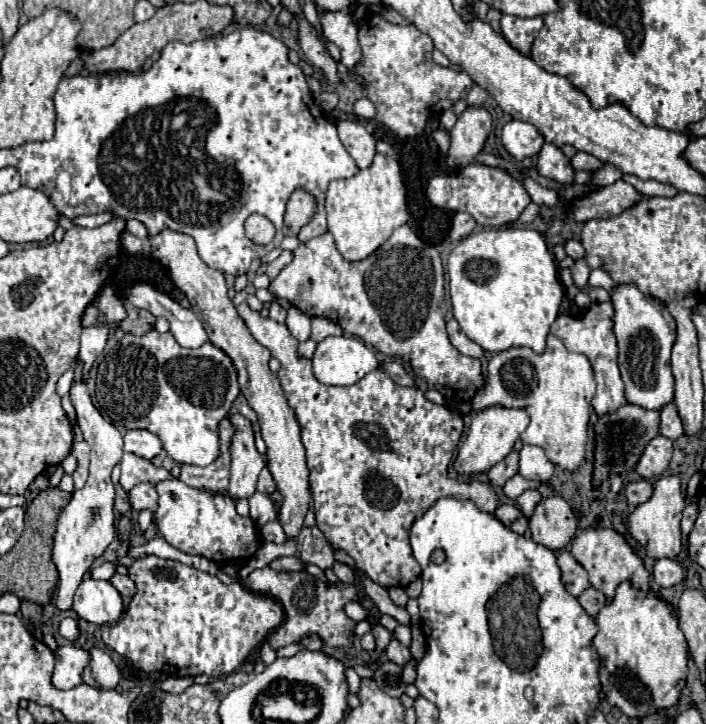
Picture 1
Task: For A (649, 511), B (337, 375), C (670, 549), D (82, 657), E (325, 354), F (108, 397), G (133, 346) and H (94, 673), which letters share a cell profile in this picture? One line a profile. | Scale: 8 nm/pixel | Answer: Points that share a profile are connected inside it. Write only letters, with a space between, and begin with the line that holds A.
A C
B E
D
F G
H

